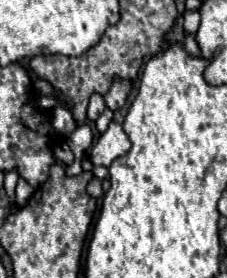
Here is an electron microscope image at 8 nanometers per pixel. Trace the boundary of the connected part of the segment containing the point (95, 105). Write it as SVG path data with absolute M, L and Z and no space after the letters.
M94 94L94 96L90 98L90 106L88 106L88 120L94 122L94 120L104 112L104 108L106 108L104 98L102 98L100 94Z

